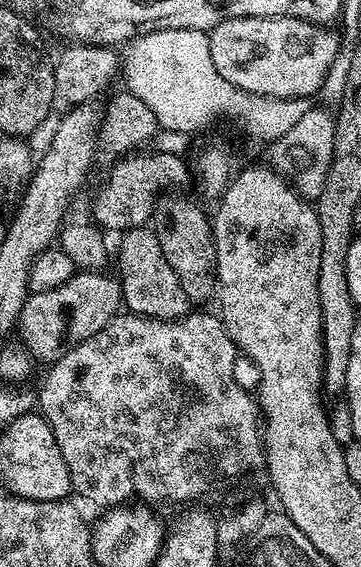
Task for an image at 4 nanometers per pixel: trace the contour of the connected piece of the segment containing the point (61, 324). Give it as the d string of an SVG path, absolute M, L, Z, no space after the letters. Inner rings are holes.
M81 270L70 281L66 281L66 285L58 285L58 289L29 294L24 301L26 317L18 323L18 339L33 357L40 361L55 361L73 343L94 337L94 333L121 314L121 280L115 274L106 274L99 270Z

